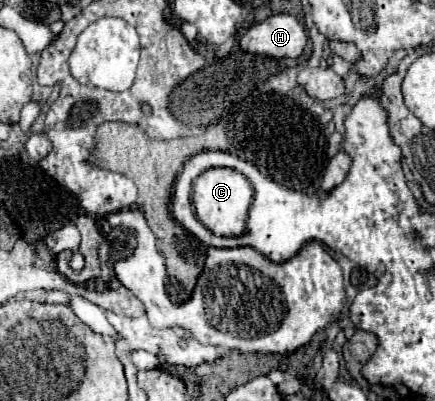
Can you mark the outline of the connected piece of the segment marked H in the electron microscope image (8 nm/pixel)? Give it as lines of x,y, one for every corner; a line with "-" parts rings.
269,16
265,22
251,26
241,38
243,50
269,58
297,58
305,44
305,28
293,16

